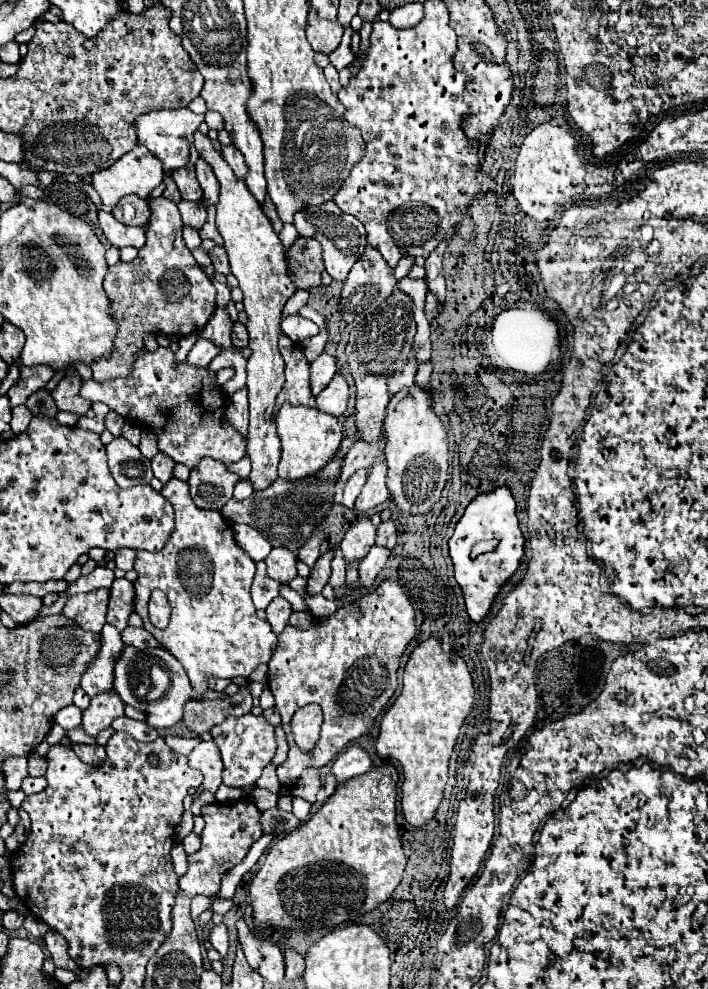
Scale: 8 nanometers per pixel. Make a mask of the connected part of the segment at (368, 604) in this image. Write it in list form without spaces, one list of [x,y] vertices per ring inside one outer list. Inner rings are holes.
[[[390,579],[382,581],[370,593],[366,593],[360,601],[350,603],[350,605],[342,605],[332,617],[314,619],[310,629],[306,629],[306,631],[296,629],[292,625],[284,627],[284,631],[278,635],[278,653],[274,653],[274,657],[268,663],[268,669],[270,669],[268,671],[268,675],[270,675],[268,687],[276,699],[276,707],[282,715],[282,729],[284,729],[288,745],[290,745],[288,759],[282,765],[278,765],[280,785],[292,787],[306,769],[320,771],[350,741],[368,733],[374,719],[378,717],[378,713],[384,711],[384,707],[388,705],[390,697],[394,695],[394,691],[398,687],[396,673],[400,667],[400,659],[406,651],[406,645],[410,643],[410,639],[414,635],[416,635],[416,625],[414,625],[414,609],[410,605],[410,599],[398,587],[398,583],[394,583]],[[308,703],[318,703],[322,707],[322,713],[324,713],[320,739],[316,741],[316,745],[310,753],[302,751],[290,737],[290,719],[292,719],[294,711],[300,709],[302,705],[308,705]]]

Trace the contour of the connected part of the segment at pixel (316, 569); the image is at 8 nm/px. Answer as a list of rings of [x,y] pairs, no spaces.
[[[328,549],[324,555],[318,557],[316,565],[312,567],[310,571],[310,577],[308,577],[308,591],[314,595],[314,593],[320,593],[322,587],[328,583],[328,577],[330,577],[330,563],[334,559],[334,553],[336,549]]]

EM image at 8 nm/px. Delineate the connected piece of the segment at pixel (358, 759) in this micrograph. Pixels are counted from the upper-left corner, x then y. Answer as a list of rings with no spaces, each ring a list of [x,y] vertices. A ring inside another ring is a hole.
[[[354,745],[338,755],[338,759],[332,765],[332,773],[336,777],[336,785],[342,785],[348,779],[366,773],[370,767],[372,767],[372,761],[370,761],[368,753]]]

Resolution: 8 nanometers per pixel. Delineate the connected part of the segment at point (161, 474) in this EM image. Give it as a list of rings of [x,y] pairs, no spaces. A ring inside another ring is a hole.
[[[156,453],[152,459],[152,469],[154,469],[154,477],[160,479],[162,483],[166,483],[172,477],[172,469],[174,469],[174,461],[170,461],[170,457],[166,457],[166,453]]]

